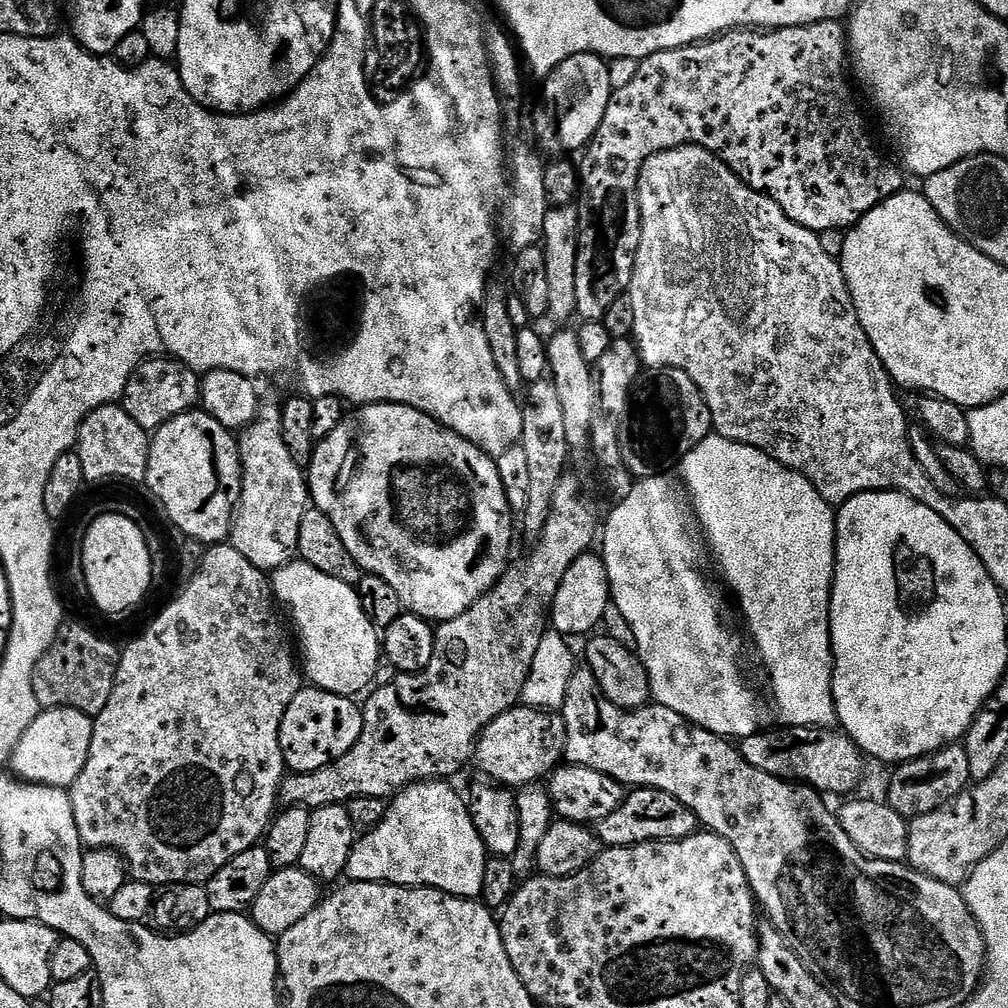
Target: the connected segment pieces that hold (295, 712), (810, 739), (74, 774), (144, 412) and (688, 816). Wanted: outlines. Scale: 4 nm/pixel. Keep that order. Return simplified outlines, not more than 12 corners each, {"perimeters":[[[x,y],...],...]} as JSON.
{"perimeters":[[[301,687],[280,745],[293,773],[335,764],[358,742],[355,699]],[[780,726],[743,737],[758,770],[852,794],[865,757],[843,731]],[[41,711],[13,749],[24,782],[71,789],[93,717]],[[149,358],[122,407],[151,434],[200,404],[196,369]],[[636,788],[598,821],[601,845],[681,840],[695,814],[657,788]]]}

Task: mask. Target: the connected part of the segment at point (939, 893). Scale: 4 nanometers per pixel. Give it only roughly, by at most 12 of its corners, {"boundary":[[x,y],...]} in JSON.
{"boundary":[[910,866],[904,878],[918,908],[940,928],[962,956],[975,984],[971,996],[986,968],[980,925],[963,891]]}

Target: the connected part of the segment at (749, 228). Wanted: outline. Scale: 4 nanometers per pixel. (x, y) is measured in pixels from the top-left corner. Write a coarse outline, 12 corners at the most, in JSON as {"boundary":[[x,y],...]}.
{"boundary":[[728,175],[631,269],[641,361],[830,505],[950,525],[817,233]]}

